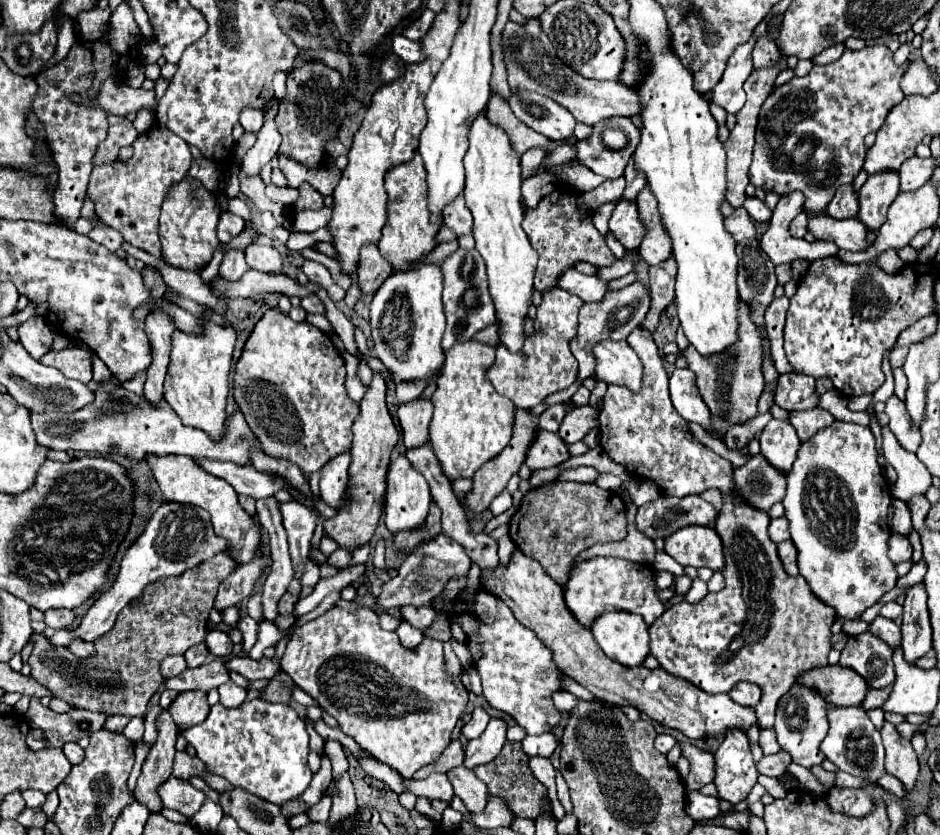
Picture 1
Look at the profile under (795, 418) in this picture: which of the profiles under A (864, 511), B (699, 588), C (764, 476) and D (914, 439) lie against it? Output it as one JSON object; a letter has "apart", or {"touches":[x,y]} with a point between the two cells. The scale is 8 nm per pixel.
{"A":{"touches":[818,431]},"B":"apart","C":"apart","D":"apart"}

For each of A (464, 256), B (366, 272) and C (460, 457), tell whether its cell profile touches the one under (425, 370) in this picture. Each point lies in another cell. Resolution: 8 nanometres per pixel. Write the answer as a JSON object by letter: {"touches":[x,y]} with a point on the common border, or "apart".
{"A":{"touches":[443,307]},"B":{"touches":[382,283]},"C":{"touches":[443,364]}}

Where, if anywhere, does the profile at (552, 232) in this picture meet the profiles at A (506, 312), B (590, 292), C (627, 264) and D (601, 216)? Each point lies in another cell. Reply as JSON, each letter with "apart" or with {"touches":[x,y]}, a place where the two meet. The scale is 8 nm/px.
{"A":{"touches":[532,248]},"B":{"touches":[563,273]},"C":{"touches":[608,265]},"D":{"touches":[596,228]}}

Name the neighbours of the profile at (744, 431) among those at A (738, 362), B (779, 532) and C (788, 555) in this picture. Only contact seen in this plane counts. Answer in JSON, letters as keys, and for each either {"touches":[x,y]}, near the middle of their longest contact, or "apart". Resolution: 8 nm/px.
{"A":{"touches":[739,423]},"B":"apart","C":"apart"}

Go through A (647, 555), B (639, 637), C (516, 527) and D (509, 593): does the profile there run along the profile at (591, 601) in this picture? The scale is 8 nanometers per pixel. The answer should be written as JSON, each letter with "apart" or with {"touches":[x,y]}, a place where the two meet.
{"A":{"touches":[615,556]},"B":{"touches":[621,610]},"C":{"touches":[568,575]},"D":{"touches":[571,614]}}

